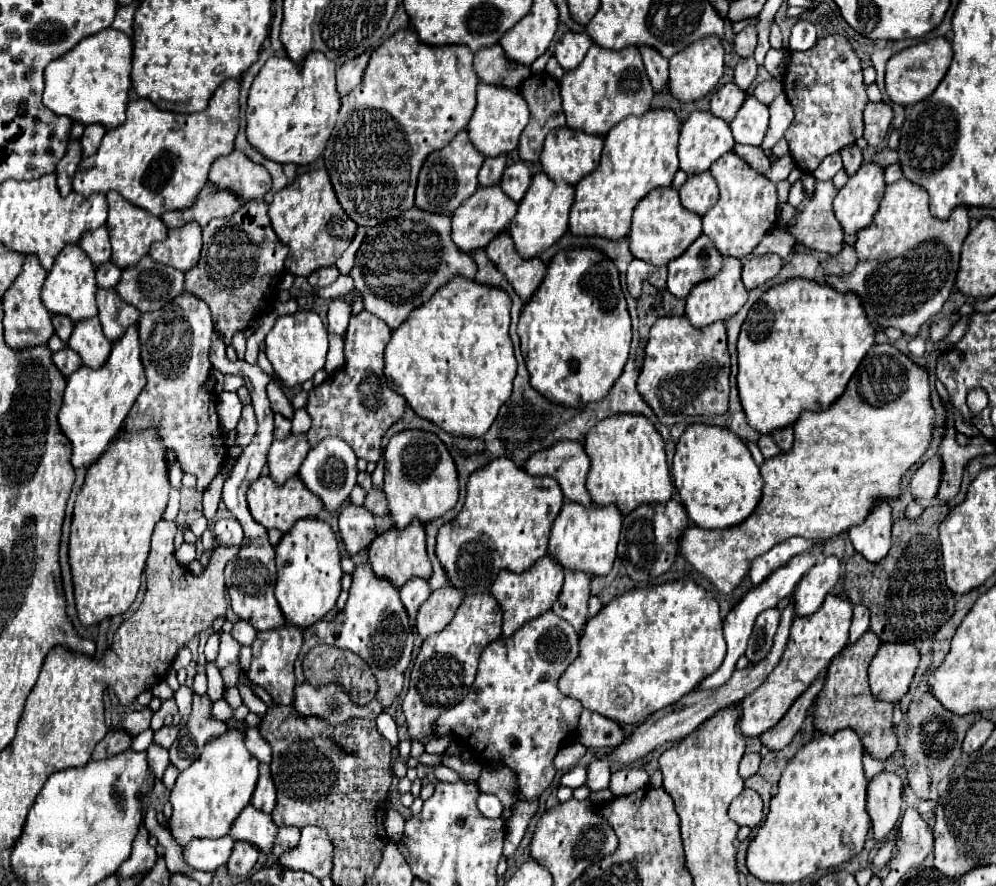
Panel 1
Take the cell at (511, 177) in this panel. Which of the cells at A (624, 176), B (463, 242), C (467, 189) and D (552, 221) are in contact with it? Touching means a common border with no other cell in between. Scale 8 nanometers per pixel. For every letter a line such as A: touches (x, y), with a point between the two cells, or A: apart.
A: apart
B: touches (506, 194)
C: apart
D: touches (526, 190)

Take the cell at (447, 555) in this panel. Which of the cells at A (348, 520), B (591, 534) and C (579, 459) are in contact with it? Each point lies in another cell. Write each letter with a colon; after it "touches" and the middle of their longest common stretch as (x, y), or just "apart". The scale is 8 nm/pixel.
A: apart
B: touches (551, 526)
C: touches (549, 476)

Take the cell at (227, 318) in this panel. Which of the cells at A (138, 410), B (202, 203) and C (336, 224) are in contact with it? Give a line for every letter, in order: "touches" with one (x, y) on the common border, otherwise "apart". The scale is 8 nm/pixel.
A: touches (207, 306)
B: touches (224, 216)
C: touches (278, 237)

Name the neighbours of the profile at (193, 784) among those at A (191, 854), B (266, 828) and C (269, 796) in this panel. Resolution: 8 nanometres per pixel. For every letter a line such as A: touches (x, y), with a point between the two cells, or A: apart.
A: touches (204, 837)
B: touches (237, 817)
C: touches (256, 783)

